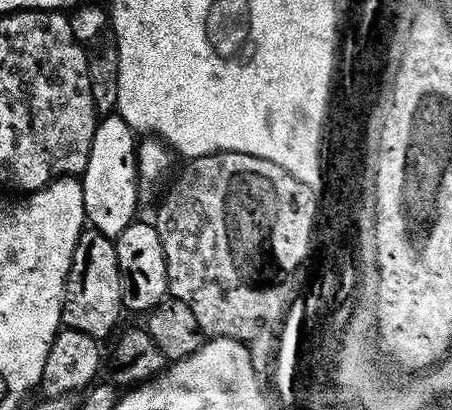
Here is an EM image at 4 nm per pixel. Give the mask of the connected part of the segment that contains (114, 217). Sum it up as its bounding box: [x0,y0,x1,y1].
[80,114,140,241]

